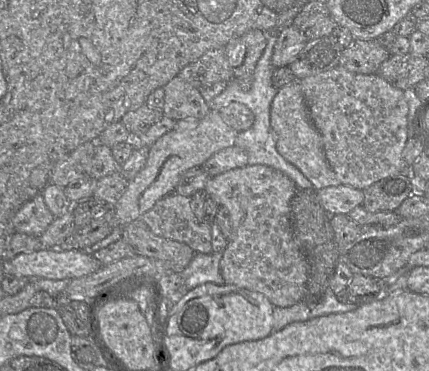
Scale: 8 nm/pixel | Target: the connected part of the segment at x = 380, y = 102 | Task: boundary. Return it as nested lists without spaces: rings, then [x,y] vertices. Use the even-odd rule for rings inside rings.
[[[338,65],[330,70],[317,73],[315,75],[307,76],[300,80],[304,99],[309,110],[310,117],[319,131],[324,145],[326,158],[331,168],[336,173],[338,179],[342,184],[349,185],[358,189],[365,189],[373,183],[386,178],[391,175],[395,175],[401,172],[409,172],[410,166],[406,163],[402,156],[403,149],[410,137],[413,137],[409,130],[409,105],[405,97],[404,90],[399,89],[391,85],[388,81],[382,78],[377,73],[374,74],[360,74],[349,71],[342,66]]]

